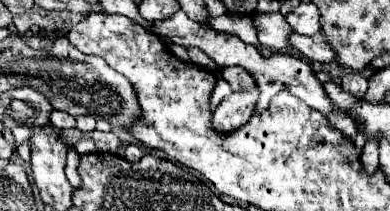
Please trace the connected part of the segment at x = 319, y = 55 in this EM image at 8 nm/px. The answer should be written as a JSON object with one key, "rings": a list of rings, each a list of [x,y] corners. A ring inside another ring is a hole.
{"rings":[[[291,33],[289,35],[289,43],[291,47],[295,47],[299,53],[303,53],[307,59],[311,61],[321,61],[321,63],[329,63],[329,61],[335,61],[335,51],[333,47],[323,39],[321,33],[317,35],[297,35],[297,33]]]}

